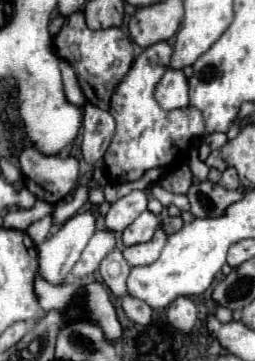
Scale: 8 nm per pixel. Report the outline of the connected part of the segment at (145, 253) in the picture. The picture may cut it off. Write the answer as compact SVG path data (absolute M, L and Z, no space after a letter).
M158 217L158 219L160 219L160 225L158 225L158 229L156 229L156 233L154 233L154 237L152 237L150 241L140 243L140 245L132 245L132 247L126 247L126 249L122 251L124 257L126 257L126 261L128 261L132 267L134 267L134 265L150 265L150 263L154 263L154 261L158 259L158 255L160 255L164 243L166 243L166 239L168 239L166 231L162 229L162 217Z

